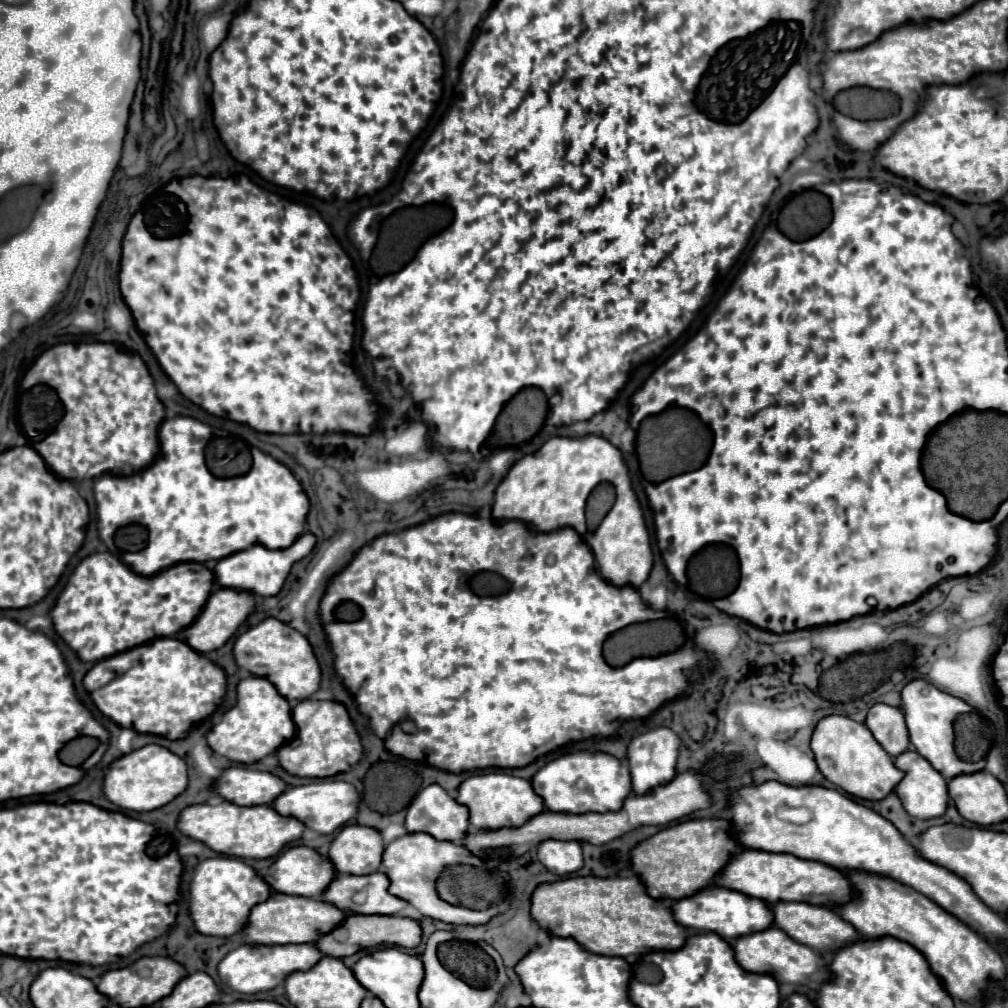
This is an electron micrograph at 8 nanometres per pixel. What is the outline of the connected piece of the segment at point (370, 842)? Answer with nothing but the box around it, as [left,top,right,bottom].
[326,826,384,874]

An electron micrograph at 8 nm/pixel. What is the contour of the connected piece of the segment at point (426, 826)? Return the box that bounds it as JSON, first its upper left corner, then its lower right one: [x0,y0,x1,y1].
[406,784,468,842]

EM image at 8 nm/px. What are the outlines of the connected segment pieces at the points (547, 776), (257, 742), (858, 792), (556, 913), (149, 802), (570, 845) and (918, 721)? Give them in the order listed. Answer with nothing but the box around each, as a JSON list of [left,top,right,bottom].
[[532,752,630,814],[206,678,296,764],[812,716,904,800],[530,878,684,956],[102,744,186,812],[538,840,582,876],[902,680,984,780]]

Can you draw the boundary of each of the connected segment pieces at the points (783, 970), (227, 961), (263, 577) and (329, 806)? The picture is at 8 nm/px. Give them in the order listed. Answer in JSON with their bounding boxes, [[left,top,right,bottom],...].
[[734,926,818,984],[218,944,322,994],[214,532,316,596],[272,782,360,834]]

